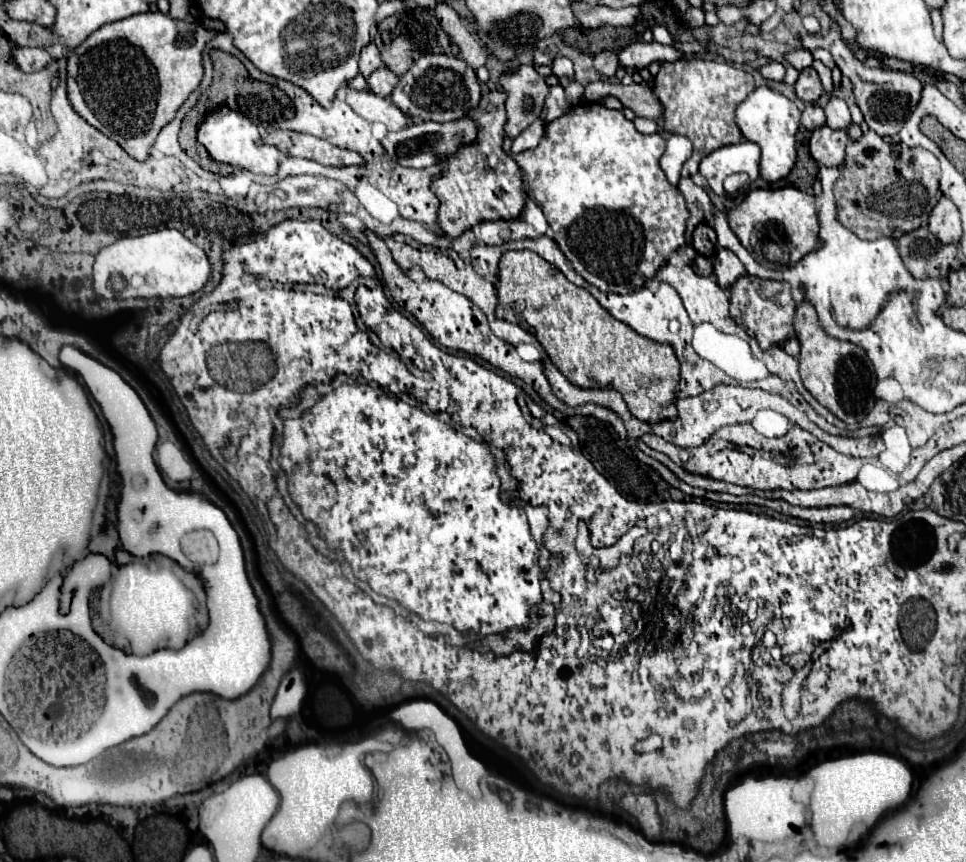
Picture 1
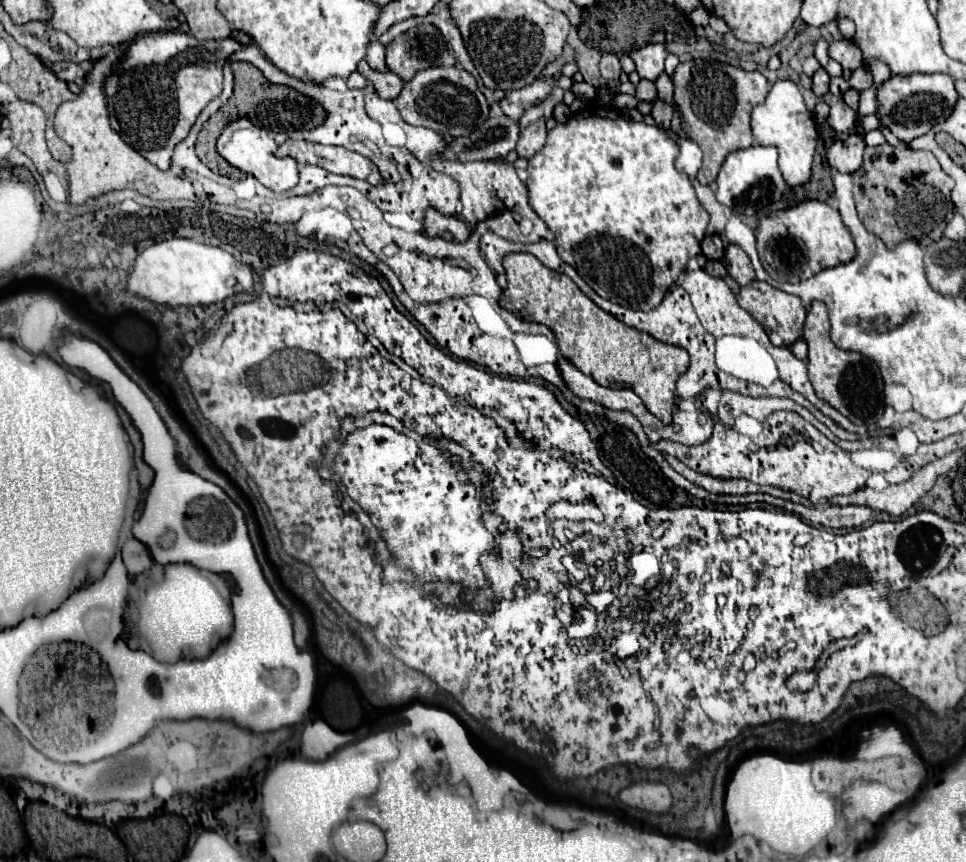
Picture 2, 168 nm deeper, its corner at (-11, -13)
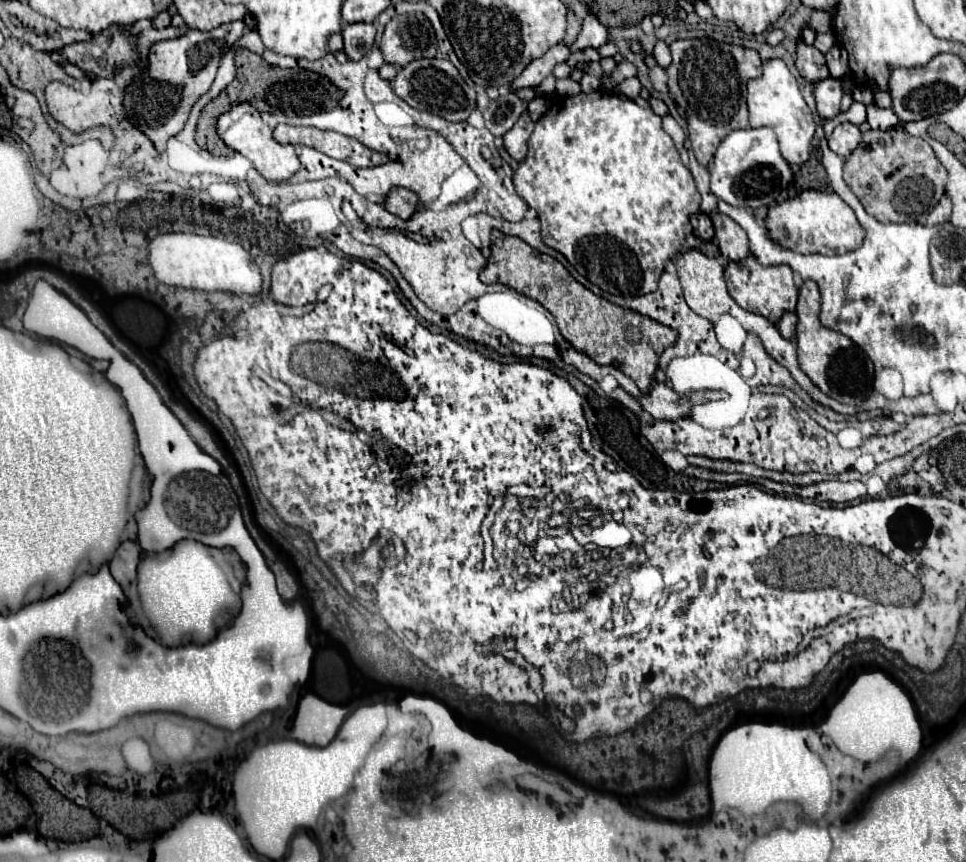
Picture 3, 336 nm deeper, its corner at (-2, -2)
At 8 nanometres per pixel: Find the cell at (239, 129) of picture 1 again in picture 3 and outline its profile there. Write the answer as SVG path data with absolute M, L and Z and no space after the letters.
M239 103L229 113L223 113L219 117L217 133L225 141L225 145L229 145L237 153L245 155L267 181L273 181L273 183L289 181L301 167L301 163L299 163L299 159L295 155L295 147L293 145L279 145L273 139L271 127L263 123L259 111L249 103Z

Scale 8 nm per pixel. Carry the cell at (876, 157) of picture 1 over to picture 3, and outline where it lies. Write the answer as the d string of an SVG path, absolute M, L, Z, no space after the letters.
M895 127L889 131L867 131L863 141L845 161L845 181L853 193L861 197L865 211L885 223L923 223L945 193L947 169L937 159L935 151L921 137L909 135Z

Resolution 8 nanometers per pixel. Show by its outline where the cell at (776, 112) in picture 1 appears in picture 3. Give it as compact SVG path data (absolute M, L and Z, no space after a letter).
M769 59L763 63L763 75L747 83L747 107L751 127L771 127L777 133L781 155L793 167L803 165L811 153L811 139L815 135L813 113L803 99L797 79L781 59Z

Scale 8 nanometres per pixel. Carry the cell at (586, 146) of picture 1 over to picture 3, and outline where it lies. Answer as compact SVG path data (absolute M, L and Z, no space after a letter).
M601 91L579 93L575 97L563 97L563 99L557 99L555 103L551 103L549 111L535 123L535 131L529 139L527 157L525 157L525 161L519 163L519 169L513 175L513 185L515 185L517 195L531 209L537 211L537 217L541 221L543 243L557 249L559 253L563 253L567 257L567 261L583 277L587 277L593 285L599 285L603 291L613 291L613 295L623 295L623 297L637 297L637 295L645 295L645 293L651 293L657 289L665 263L677 255L681 243L693 231L689 217L693 213L699 213L699 203L701 203L701 195L695 187L695 179L693 179L691 171L681 163L679 151L677 151L673 139L663 131L661 117L655 115L651 109L639 107L635 101L631 101L627 97L621 97L615 93L601 93Z

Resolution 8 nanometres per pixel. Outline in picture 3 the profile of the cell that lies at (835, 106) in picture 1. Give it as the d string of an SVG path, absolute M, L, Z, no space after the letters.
M827 77L823 81L817 81L815 89L813 89L813 97L815 97L815 103L817 103L817 111L823 119L833 119L833 117L839 115L843 91L841 91L837 79Z

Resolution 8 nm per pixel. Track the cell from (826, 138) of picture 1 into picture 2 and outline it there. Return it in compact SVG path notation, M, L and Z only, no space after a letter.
M848 134L842 140L836 140L828 146L826 158L832 168L838 172L856 172L862 164L862 152L864 152L864 140L858 134Z

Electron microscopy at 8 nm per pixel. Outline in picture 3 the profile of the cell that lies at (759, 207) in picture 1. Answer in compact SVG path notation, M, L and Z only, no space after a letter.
M803 191L795 199L783 201L769 209L767 221L769 235L777 237L787 249L797 249L797 253L823 253L837 255L855 251L865 239L865 231L859 225L853 209L837 195L827 191Z

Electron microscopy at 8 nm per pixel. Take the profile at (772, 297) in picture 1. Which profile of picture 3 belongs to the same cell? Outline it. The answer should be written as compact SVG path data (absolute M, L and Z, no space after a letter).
M747 255L741 261L729 261L729 265L725 267L725 283L729 295L737 301L737 305L741 305L751 313L763 315L773 323L777 323L785 311L795 311L799 291L795 287L793 271L789 265L765 267L757 261L755 255Z

